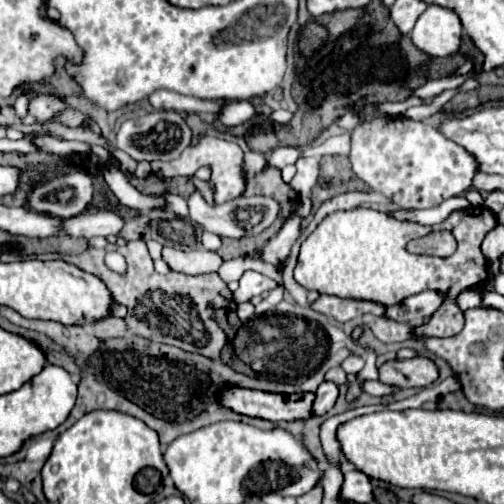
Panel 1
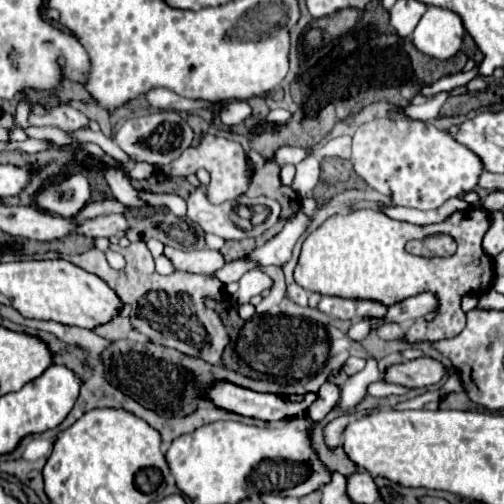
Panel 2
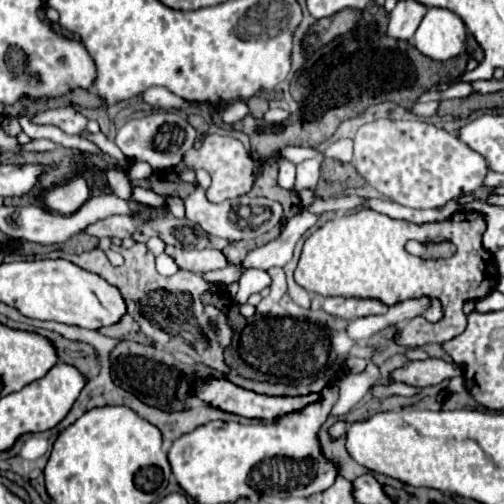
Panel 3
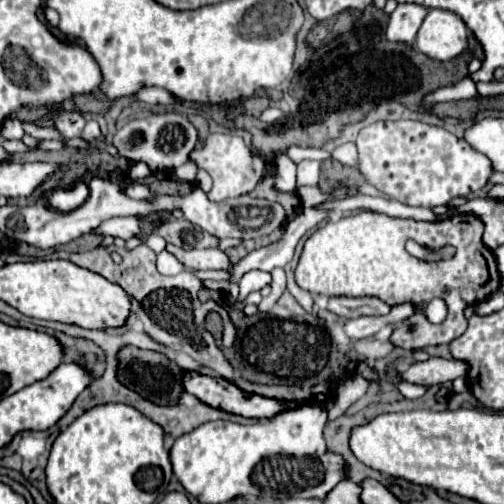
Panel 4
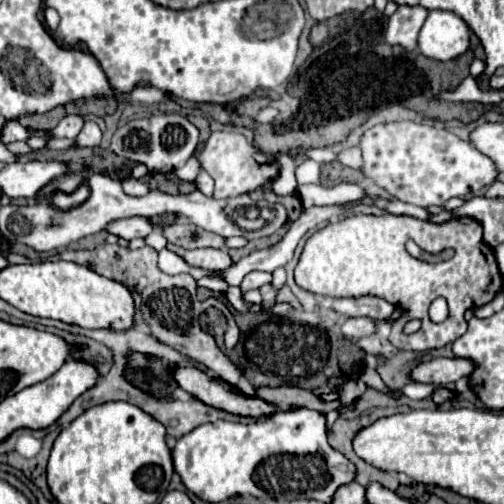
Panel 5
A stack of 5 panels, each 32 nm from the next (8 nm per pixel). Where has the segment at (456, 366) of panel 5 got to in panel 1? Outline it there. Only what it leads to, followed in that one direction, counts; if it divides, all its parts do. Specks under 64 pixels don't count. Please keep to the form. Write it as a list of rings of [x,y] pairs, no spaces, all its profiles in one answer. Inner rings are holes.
[[[412,358],[412,360],[394,360],[386,362],[380,368],[380,382],[394,384],[400,388],[426,388],[434,384],[440,376],[438,366],[430,358]]]

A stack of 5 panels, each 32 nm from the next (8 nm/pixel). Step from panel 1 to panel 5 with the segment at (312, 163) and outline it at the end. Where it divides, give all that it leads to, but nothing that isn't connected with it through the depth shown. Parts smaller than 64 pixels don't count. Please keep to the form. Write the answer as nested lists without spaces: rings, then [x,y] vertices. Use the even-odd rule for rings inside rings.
[[[302,164],[296,170],[298,184],[316,184],[320,180],[320,164]]]

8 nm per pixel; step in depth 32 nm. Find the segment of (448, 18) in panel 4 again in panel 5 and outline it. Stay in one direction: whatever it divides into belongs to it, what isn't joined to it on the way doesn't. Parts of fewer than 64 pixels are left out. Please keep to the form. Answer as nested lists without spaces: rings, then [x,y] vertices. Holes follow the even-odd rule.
[[[432,10],[420,30],[418,50],[434,60],[454,60],[470,48],[470,28],[454,12]]]

